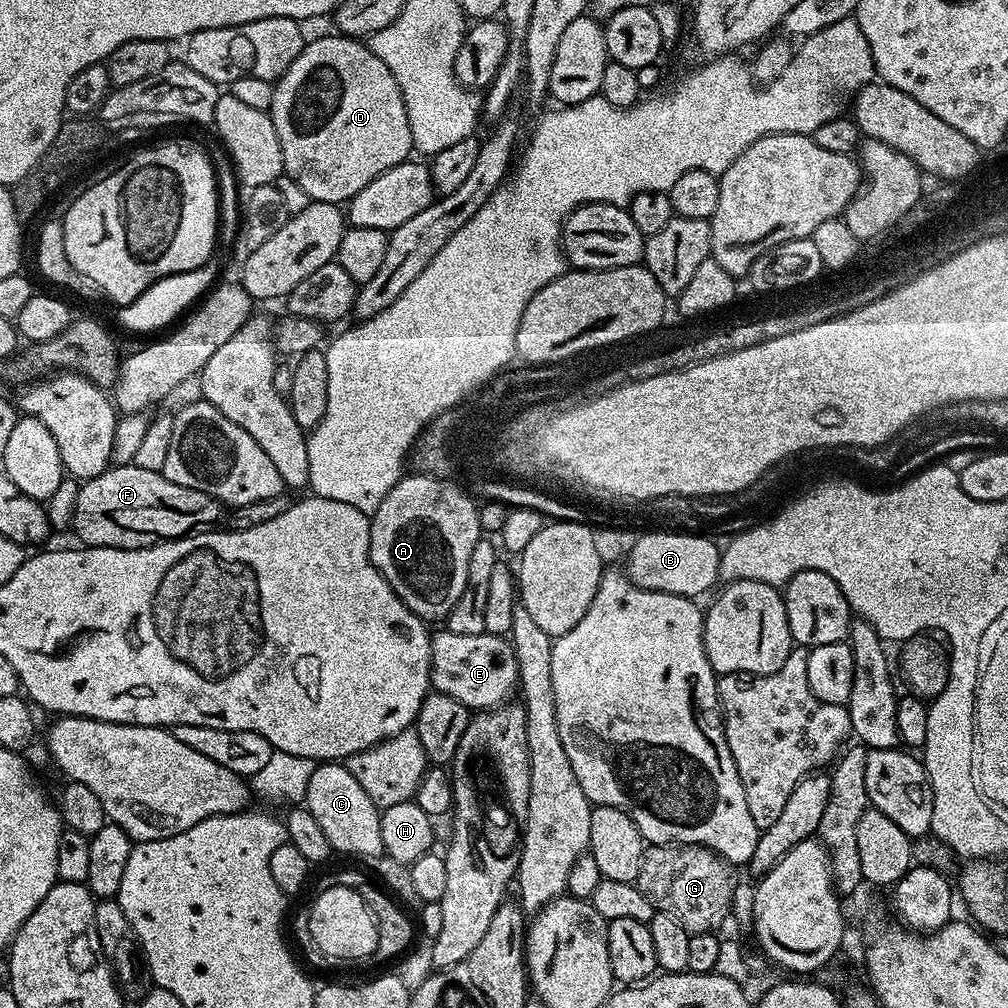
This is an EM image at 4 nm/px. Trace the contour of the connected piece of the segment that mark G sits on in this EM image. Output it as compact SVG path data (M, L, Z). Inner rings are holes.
M648 844L642 854L642 870L638 870L635 886L656 912L670 914L689 935L716 932L731 913L733 892L738 883L738 877L732 872L735 872L733 865L702 844Z

